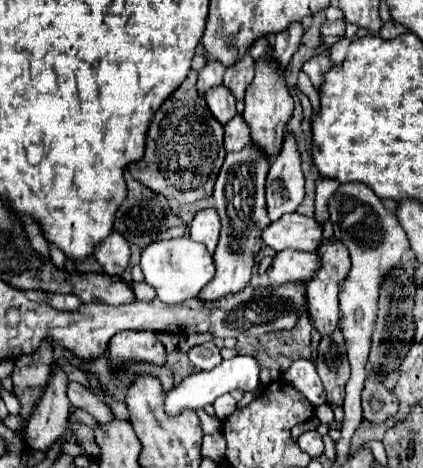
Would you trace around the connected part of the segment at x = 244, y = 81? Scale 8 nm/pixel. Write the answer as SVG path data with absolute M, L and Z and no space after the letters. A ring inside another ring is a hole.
M244 54L240 60L236 60L232 66L226 68L224 74L224 86L232 90L232 94L242 100L246 86L254 78L254 60L250 54Z

